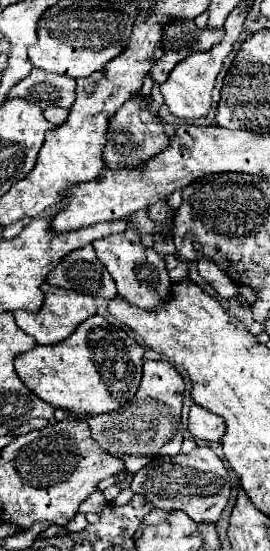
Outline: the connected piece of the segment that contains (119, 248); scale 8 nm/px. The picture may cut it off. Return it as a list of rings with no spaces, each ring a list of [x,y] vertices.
[[[129,222],[127,232],[123,234],[113,234],[103,240],[95,240],[93,244],[99,260],[105,264],[107,272],[113,276],[117,284],[117,294],[127,300],[133,306],[139,306],[141,310],[153,312],[157,310],[163,302],[171,300],[171,278],[165,268],[165,260],[155,252],[149,250],[141,244],[141,236],[137,234],[135,226]]]

